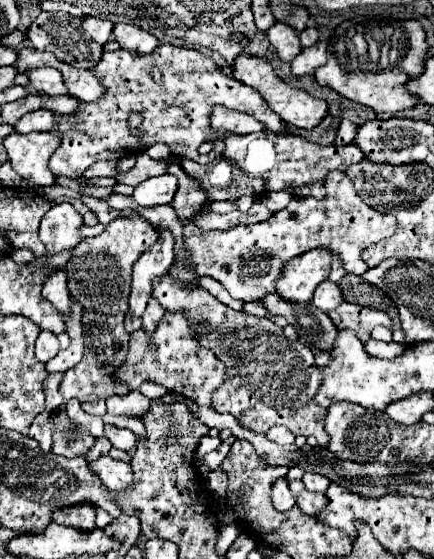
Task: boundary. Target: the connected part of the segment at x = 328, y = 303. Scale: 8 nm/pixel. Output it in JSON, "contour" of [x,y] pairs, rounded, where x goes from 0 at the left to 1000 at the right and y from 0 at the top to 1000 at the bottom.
{"contour":[[[744,503],[730,510],[726,517],[726,531],[721,531],[721,546],[735,549],[740,556],[763,556],[772,549],[781,549],[781,542],[790,542],[790,528],[776,506],[767,503]]]}

